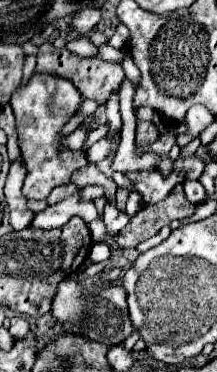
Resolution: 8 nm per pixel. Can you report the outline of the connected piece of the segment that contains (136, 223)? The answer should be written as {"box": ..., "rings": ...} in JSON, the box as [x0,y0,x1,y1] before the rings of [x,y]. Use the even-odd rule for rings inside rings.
{"box":[117,184,195,248],"rings":[[[177,184],[165,200],[161,200],[153,206],[143,206],[129,220],[129,224],[117,234],[117,246],[135,248],[139,242],[157,234],[163,226],[171,224],[173,220],[189,218],[193,212],[195,212],[195,204],[191,204],[185,198],[183,184]]]}

